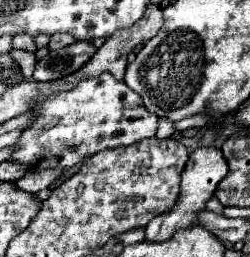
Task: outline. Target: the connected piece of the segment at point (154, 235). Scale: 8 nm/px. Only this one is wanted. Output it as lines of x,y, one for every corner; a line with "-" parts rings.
200,147
196,149
188,161
186,161
186,167
182,171
182,181
180,181
180,193
178,193
178,199
176,199
176,205
162,213
162,215
156,215
148,225
146,225
146,239
148,241
164,241
164,239
170,239
172,233
176,229
182,229
182,227
190,227
194,223
194,219
198,217
198,213
206,207
206,201
214,195
218,183
224,179
224,175
228,173
228,163
222,155
220,149
216,147

